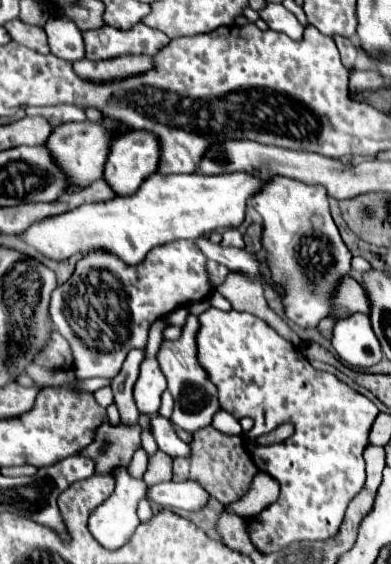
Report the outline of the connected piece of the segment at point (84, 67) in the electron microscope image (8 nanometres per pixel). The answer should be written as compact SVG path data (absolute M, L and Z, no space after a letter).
M119 56L111 60L79 60L73 64L75 74L83 76L83 80L91 80L95 84L107 80L125 80L127 76L135 76L139 72L149 72L155 68L153 56Z

